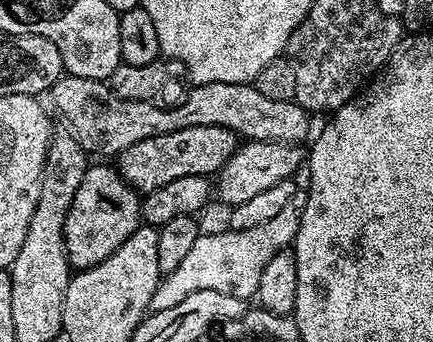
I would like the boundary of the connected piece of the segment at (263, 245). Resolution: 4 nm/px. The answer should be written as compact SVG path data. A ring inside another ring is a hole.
M297 192L293 200L289 200L289 204L285 204L277 216L273 216L273 220L257 224L257 228L223 228L220 234L200 233L193 249L185 255L185 260L181 260L173 272L162 275L159 287L153 292L151 310L173 308L173 304L181 304L185 296L201 292L204 288L213 288L213 292L225 292L228 296L254 299L261 284L261 272L265 272L265 264L269 264L277 252L288 249L294 243L306 203L306 193Z

